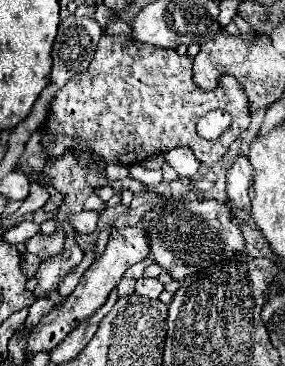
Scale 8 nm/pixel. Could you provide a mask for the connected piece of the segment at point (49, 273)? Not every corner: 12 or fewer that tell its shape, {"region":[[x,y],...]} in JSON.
{"region":[[75,237],[37,269],[35,297],[45,297],[83,259]]}

